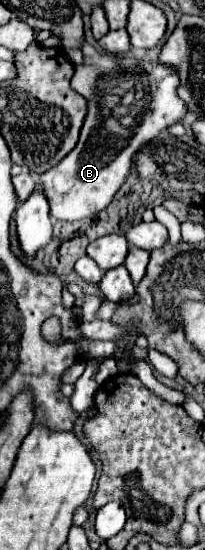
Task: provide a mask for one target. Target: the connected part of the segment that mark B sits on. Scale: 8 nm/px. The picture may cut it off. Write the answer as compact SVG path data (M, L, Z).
M84 41L82 45L84 51L84 63L76 67L76 73L72 77L72 89L76 89L80 95L88 99L88 115L82 127L82 135L78 145L50 171L42 175L42 189L44 195L48 197L50 203L50 215L54 219L62 221L76 221L90 217L94 213L100 213L102 209L108 207L112 201L114 193L120 189L124 183L130 167L132 167L132 157L134 153L148 143L152 137L156 137L160 131L170 127L172 123L180 121L186 117L184 103L180 101L176 93L176 85L180 83L176 73L168 69L166 65L156 65L152 67L150 63L144 63L136 57L116 57L116 55L102 55L98 53L90 43Z

